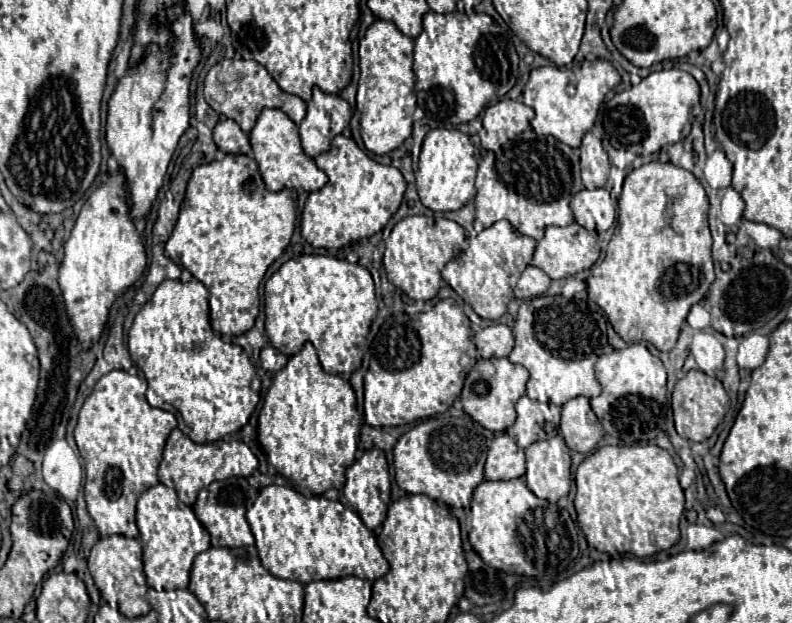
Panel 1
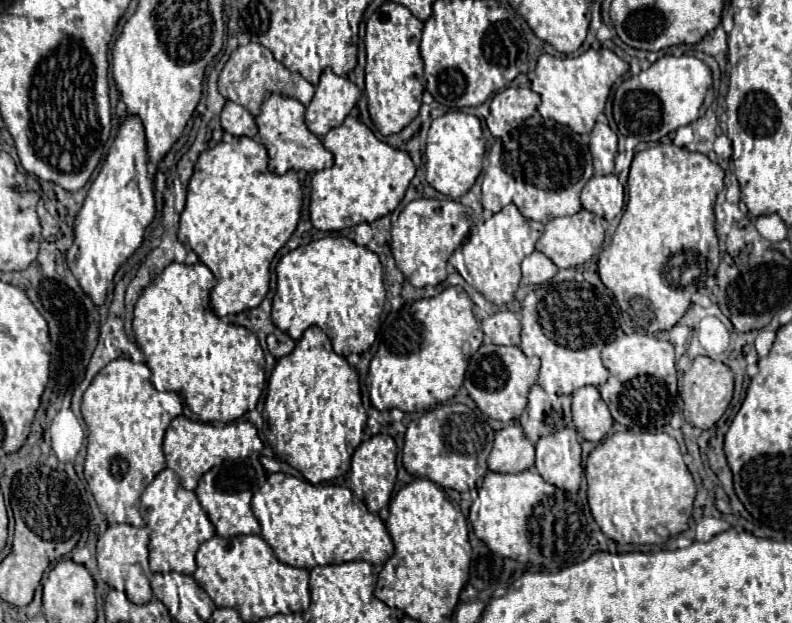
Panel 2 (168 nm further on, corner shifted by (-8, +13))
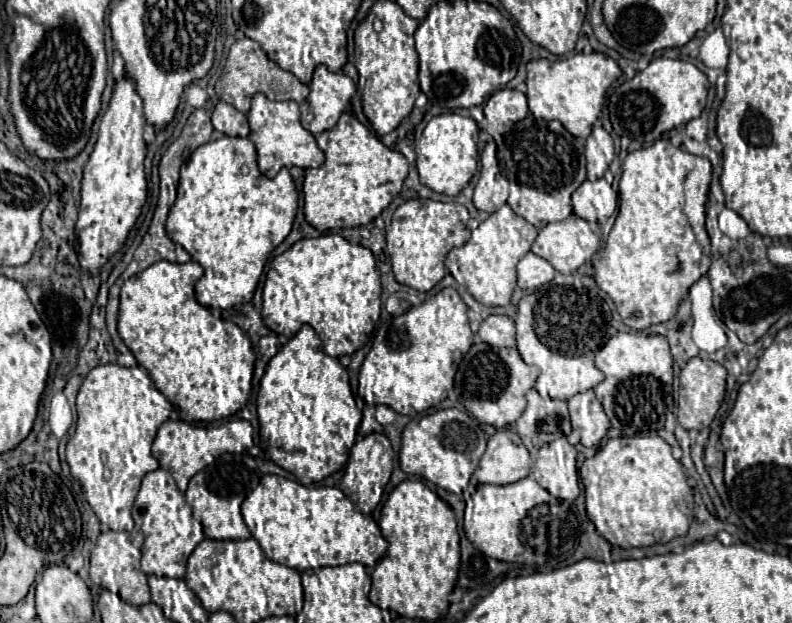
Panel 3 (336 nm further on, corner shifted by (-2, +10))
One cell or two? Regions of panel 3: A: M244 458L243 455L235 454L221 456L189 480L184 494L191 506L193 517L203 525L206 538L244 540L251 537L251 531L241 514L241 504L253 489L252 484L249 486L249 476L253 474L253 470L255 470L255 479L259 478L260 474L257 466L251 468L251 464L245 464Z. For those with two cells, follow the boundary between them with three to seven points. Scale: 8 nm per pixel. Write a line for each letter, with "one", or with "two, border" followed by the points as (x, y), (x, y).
A: one

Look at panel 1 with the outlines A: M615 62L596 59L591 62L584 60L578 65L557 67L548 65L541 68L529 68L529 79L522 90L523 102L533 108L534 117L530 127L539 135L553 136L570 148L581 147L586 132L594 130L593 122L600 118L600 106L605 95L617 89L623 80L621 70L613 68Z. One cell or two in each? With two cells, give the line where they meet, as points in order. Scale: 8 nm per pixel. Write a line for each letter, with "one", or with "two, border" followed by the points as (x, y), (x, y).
A: one

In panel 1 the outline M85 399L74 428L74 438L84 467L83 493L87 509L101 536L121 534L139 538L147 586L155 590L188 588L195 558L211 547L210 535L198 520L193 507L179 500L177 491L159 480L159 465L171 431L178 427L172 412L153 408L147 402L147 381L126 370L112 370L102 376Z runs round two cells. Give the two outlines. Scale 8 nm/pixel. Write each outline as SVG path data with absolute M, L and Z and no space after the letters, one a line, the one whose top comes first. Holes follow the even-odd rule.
M112 370L102 376L85 399L74 428L74 438L84 467L83 493L87 509L101 536L121 534L127 538L139 538L136 506L142 492L160 484L159 465L171 431L178 427L172 412L153 408L147 402L147 381L126 370Z
M160 483L140 495L136 506L136 521L141 534L147 586L157 591L187 589L195 558L211 547L209 532L198 520L193 507L181 502L175 489Z

